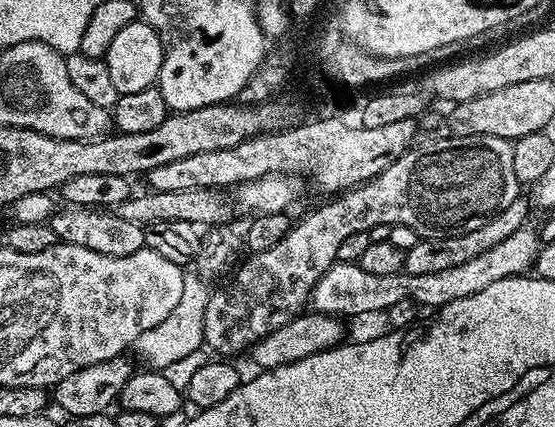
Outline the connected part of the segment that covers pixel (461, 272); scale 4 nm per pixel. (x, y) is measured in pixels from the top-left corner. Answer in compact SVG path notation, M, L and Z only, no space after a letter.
M531 226L519 227L506 241L498 241L492 249L478 253L470 261L462 265L454 265L452 269L442 269L440 273L422 273L410 275L402 270L398 273L378 277L375 273L366 273L359 262L332 264L332 268L314 285L310 296L310 307L313 311L321 311L323 315L351 317L358 313L387 312L390 305L398 305L398 301L413 299L421 308L445 307L450 301L458 301L462 297L470 297L470 293L478 293L478 289L486 289L486 285L494 285L494 281L508 279L511 275L523 275L533 266L538 250L538 235Z

